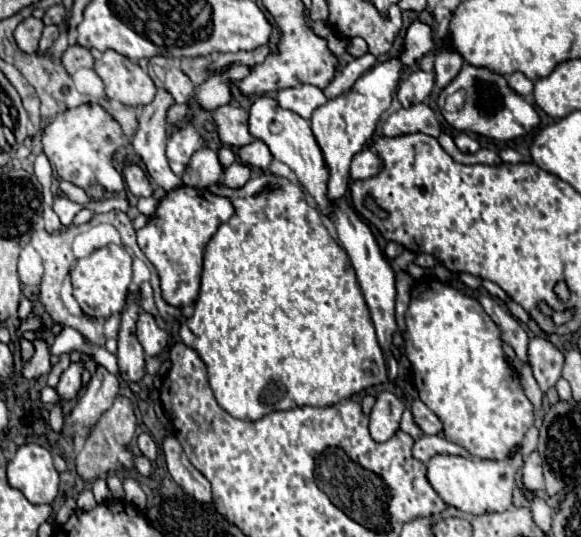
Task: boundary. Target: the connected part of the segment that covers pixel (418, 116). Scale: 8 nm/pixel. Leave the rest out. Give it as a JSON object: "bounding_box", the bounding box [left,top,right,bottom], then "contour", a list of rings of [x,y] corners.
{"bounding_box":[382,104,440,138],"contour":[[[414,104],[410,108],[400,108],[392,112],[382,124],[384,136],[402,136],[412,132],[422,132],[428,136],[438,138],[440,126],[436,114],[428,104]]]}

